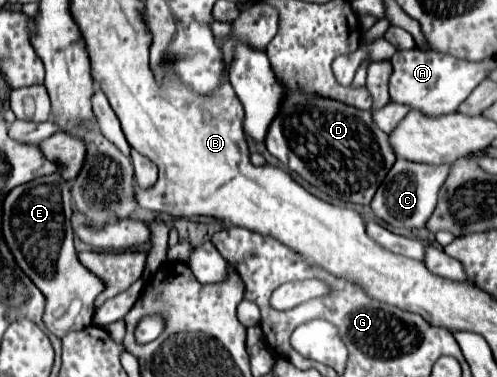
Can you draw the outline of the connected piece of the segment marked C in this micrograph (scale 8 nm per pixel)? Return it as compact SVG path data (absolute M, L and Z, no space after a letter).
M399 157L395 161L395 165L391 167L391 171L387 173L385 181L379 185L379 189L371 201L373 213L393 227L405 227L405 229L425 227L427 219L431 217L431 213L437 207L437 195L449 175L449 167L451 165L413 163L413 161Z

